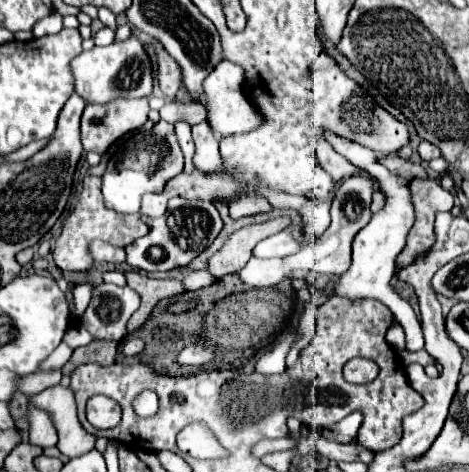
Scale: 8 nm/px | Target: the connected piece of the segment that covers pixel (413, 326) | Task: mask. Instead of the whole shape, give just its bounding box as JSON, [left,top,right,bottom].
[334,175,424,351]

